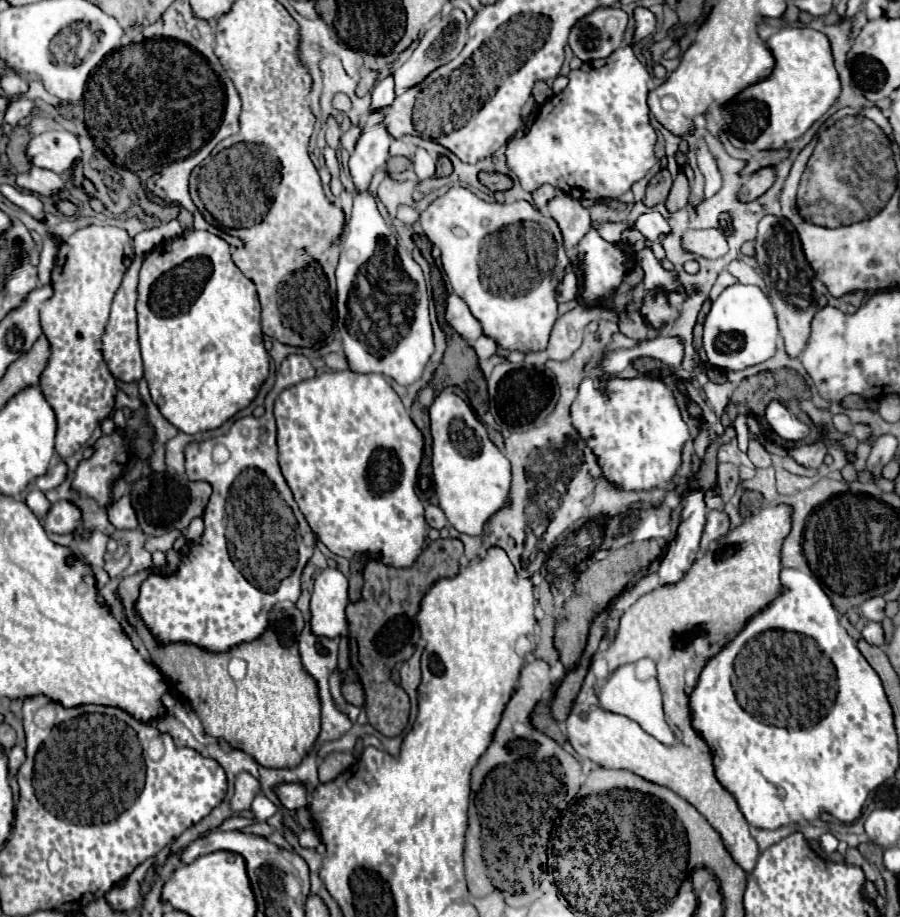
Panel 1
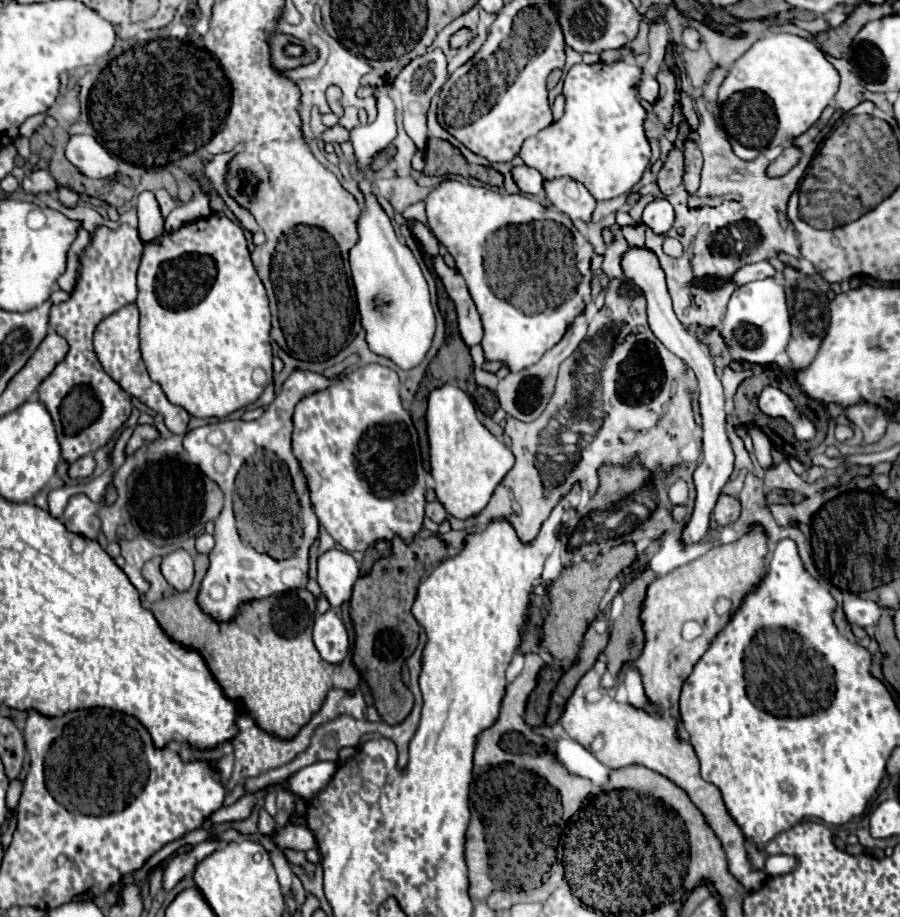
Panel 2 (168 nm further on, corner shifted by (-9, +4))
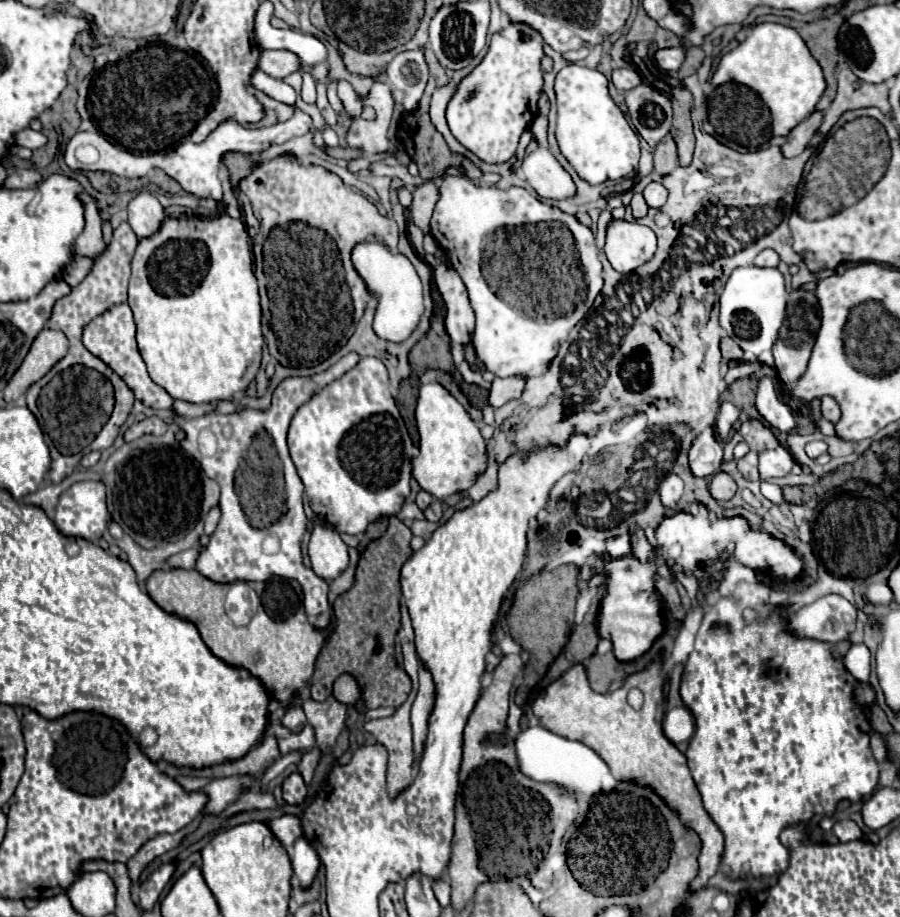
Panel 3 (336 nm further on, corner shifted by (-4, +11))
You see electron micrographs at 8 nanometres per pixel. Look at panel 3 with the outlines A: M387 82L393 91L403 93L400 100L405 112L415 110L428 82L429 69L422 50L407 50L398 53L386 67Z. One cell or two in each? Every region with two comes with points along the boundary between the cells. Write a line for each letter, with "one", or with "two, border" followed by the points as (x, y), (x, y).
A: one

